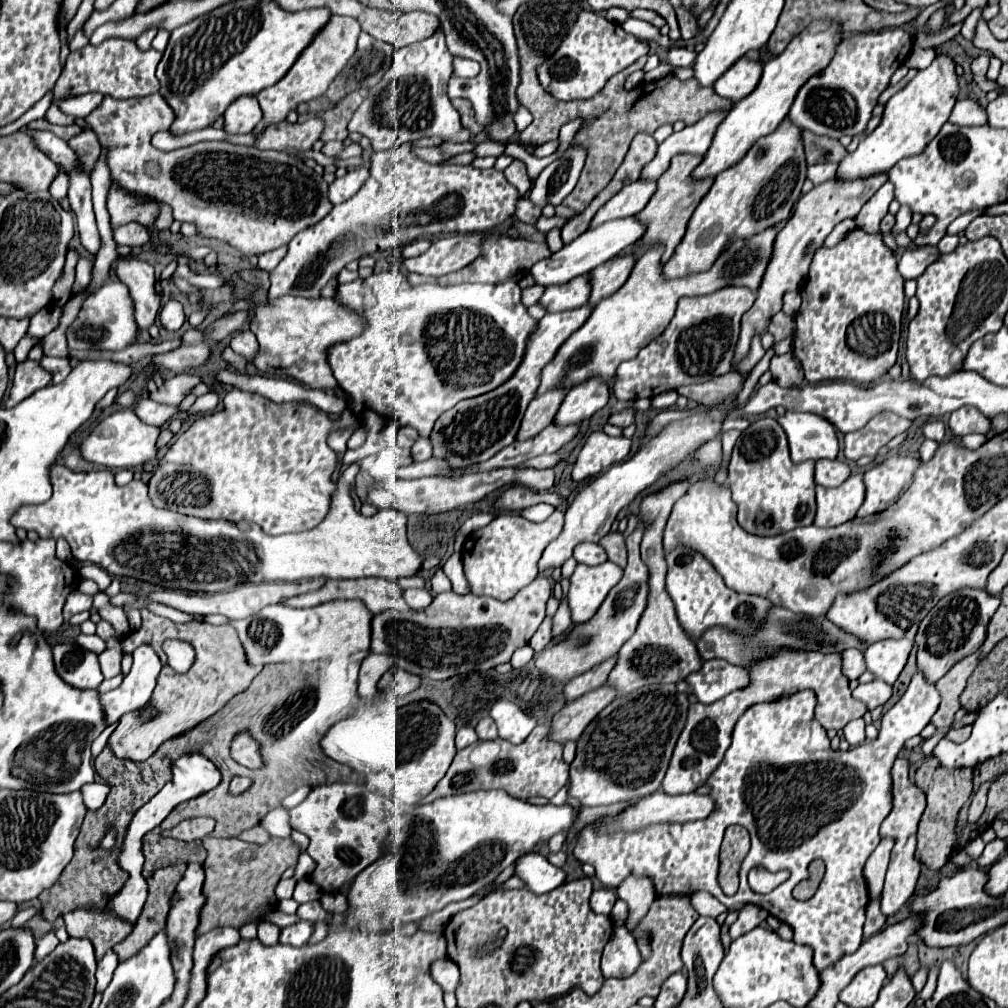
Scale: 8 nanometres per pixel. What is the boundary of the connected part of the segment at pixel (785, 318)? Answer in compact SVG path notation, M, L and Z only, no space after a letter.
M779 311L777 315L773 315L773 319L771 319L771 323L769 323L769 333L773 333L775 341L785 339L787 335L793 335L793 331L795 331L795 321L793 321L793 317L789 317L789 315L783 313L783 311Z

